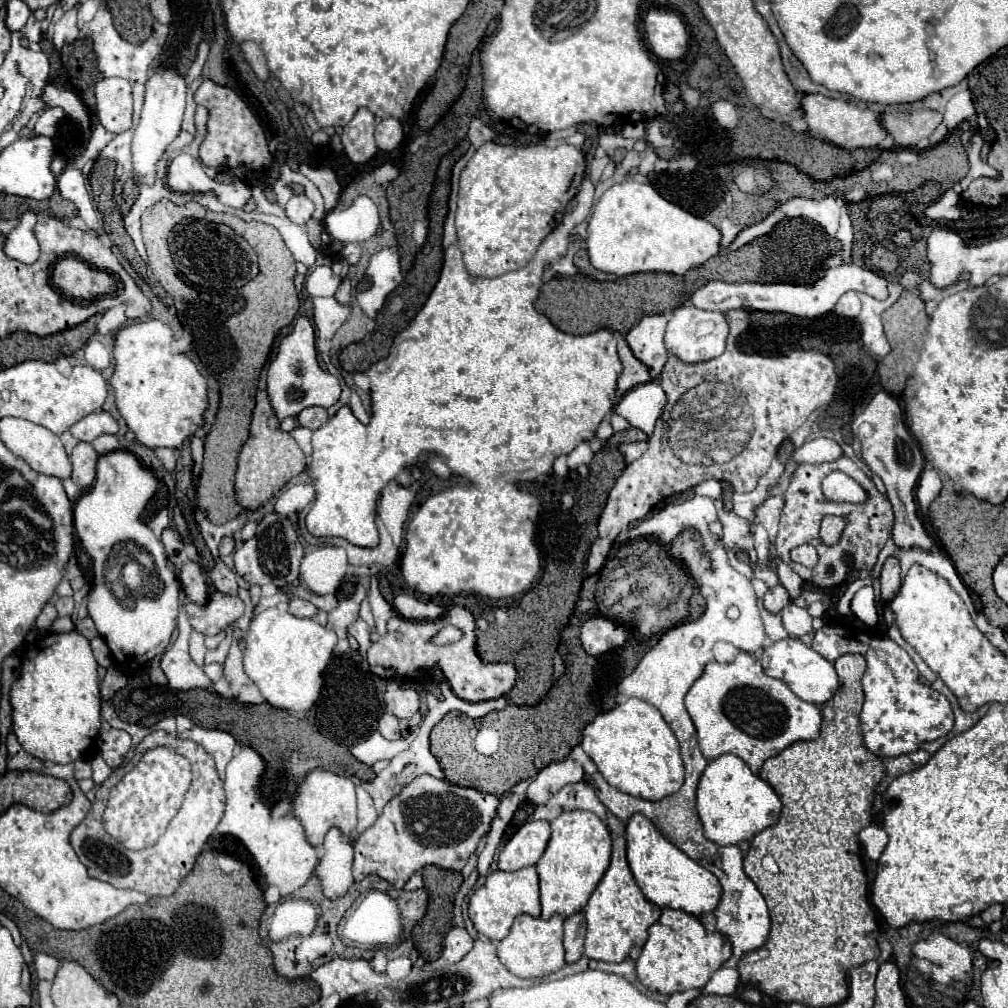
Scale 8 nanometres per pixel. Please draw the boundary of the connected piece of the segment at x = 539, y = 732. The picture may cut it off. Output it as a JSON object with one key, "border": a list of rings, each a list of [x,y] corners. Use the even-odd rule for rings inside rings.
{"border":[[[582,596],[570,624],[562,632],[562,640],[558,646],[558,652],[564,660],[562,684],[558,682],[550,690],[548,700],[536,706],[508,704],[504,710],[490,712],[488,716],[478,720],[472,720],[460,712],[448,712],[432,728],[430,750],[438,758],[448,782],[458,784],[462,788],[476,788],[480,792],[504,796],[506,792],[510,792],[512,786],[516,786],[516,782],[528,780],[548,764],[568,758],[572,748],[580,744],[582,730],[598,714],[598,710],[590,706],[590,696],[588,696],[594,684],[594,674],[590,668],[596,662],[596,658],[588,656],[580,644],[580,628],[584,620],[588,620],[594,614],[588,610],[594,610],[594,602]],[[482,726],[490,726],[496,732],[500,732],[500,750],[492,756],[482,756],[474,750],[474,734],[476,734],[476,728],[482,728]]]}

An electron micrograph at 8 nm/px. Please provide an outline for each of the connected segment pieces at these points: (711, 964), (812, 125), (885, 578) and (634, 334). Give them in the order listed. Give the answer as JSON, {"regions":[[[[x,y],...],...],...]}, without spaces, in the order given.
{"regions":[[[[664,908],[658,922],[648,930],[648,940],[642,948],[640,958],[636,960],[638,980],[652,992],[674,994],[690,988],[704,988],[712,974],[732,956],[732,944],[720,932],[710,932],[704,924],[682,910]]],[[[802,94],[800,106],[804,110],[808,134],[818,140],[830,142],[834,146],[840,146],[846,150],[870,148],[870,146],[878,146],[878,142],[886,138],[886,132],[878,126],[878,112],[872,112],[868,108],[860,108],[840,98],[828,98],[822,94]]],[[[890,556],[886,562],[884,562],[884,568],[882,568],[882,574],[880,574],[880,586],[882,586],[882,598],[884,600],[892,600],[894,594],[898,592],[900,588],[900,564],[894,556]]],[[[644,316],[638,326],[634,326],[626,340],[638,360],[642,360],[654,378],[660,376],[666,360],[668,350],[664,346],[664,330],[666,330],[666,316]]]]}

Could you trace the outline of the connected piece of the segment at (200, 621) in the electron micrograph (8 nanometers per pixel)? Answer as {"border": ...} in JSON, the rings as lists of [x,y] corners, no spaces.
{"border":[[[216,594],[206,606],[186,604],[186,612],[194,630],[202,634],[218,634],[224,626],[232,624],[244,614],[244,604],[238,596]]]}

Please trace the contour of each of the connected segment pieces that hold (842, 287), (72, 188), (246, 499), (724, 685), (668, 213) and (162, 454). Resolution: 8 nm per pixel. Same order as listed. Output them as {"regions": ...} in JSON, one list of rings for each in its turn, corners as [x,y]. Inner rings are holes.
{"regions":[[[[848,264],[848,266],[838,266],[830,268],[828,272],[822,274],[814,284],[756,284],[756,282],[742,282],[742,284],[726,284],[726,282],[708,282],[706,286],[698,288],[692,296],[690,302],[696,308],[702,310],[760,310],[760,312],[786,312],[786,314],[796,314],[802,318],[820,318],[826,316],[838,302],[838,298],[848,292],[866,292],[876,300],[886,300],[888,298],[888,280],[872,270]]],[[[68,166],[62,176],[58,178],[58,192],[66,198],[66,200],[72,200],[76,206],[80,206],[80,214],[82,218],[86,220],[86,224],[96,230],[100,224],[98,224],[98,218],[96,218],[96,212],[94,212],[94,206],[92,206],[92,200],[86,192],[86,186],[84,186],[84,176],[78,168],[72,168]]],[[[262,374],[256,394],[256,408],[250,426],[250,438],[244,444],[238,458],[236,472],[236,500],[246,510],[256,510],[266,504],[282,486],[286,486],[294,476],[298,476],[306,468],[306,456],[296,444],[296,440],[280,428],[280,420],[272,412],[272,404],[266,392],[266,374]]],[[[740,652],[734,662],[704,666],[702,676],[692,684],[686,698],[686,710],[696,726],[700,750],[708,760],[722,754],[740,756],[754,774],[764,760],[780,754],[790,744],[814,740],[820,734],[820,708],[800,700],[782,680],[768,678],[762,666],[748,652]]],[[[634,180],[614,184],[594,206],[588,224],[588,256],[594,268],[616,276],[636,272],[686,274],[720,252],[720,232],[706,220],[692,216],[664,200],[650,184]]],[[[158,448],[156,456],[160,458],[160,462],[162,462],[162,466],[166,470],[174,472],[174,466],[176,466],[176,452],[174,450],[170,450],[170,448]]]]}

